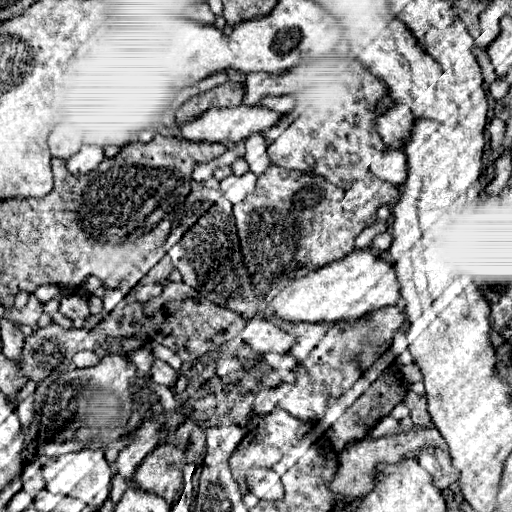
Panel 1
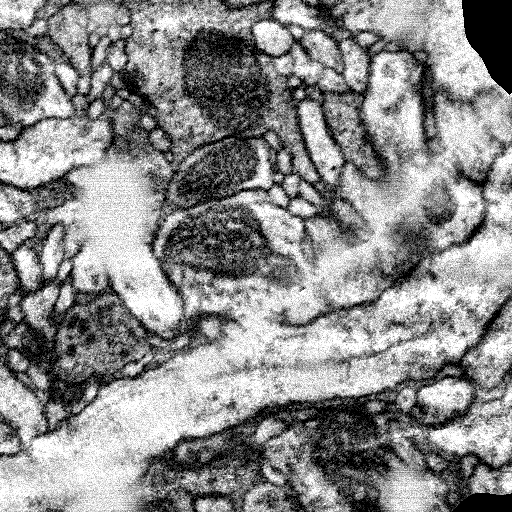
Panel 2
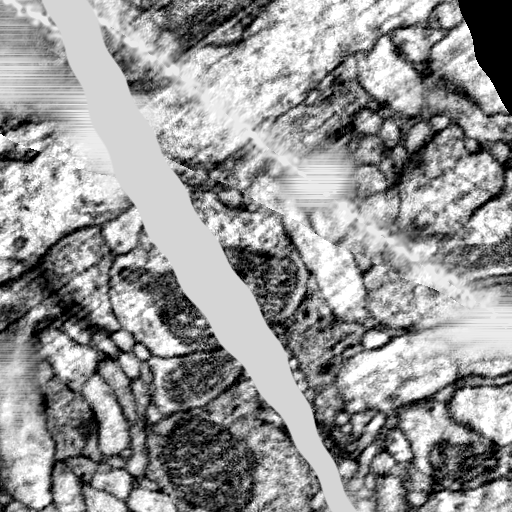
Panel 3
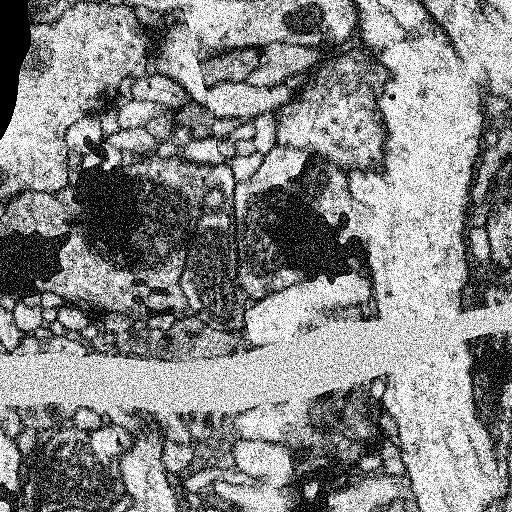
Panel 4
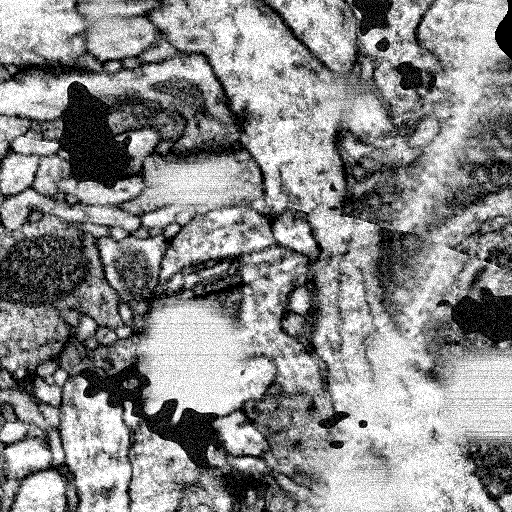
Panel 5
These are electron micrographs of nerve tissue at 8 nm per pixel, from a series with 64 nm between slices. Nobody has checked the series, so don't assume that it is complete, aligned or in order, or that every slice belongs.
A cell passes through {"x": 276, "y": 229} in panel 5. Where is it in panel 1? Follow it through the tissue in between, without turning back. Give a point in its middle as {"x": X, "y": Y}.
{"x": 389, "y": 166}

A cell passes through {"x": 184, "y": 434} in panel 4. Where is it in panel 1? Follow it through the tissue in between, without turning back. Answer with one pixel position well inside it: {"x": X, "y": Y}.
{"x": 168, "y": 356}

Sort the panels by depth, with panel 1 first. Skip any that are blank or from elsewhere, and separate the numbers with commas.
1, 4, 2, 3, 5

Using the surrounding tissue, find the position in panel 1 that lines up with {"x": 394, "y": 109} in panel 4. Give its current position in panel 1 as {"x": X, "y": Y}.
{"x": 383, "y": 121}

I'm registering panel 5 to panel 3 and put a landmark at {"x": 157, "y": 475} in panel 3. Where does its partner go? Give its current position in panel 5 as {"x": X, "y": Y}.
{"x": 48, "y": 222}

